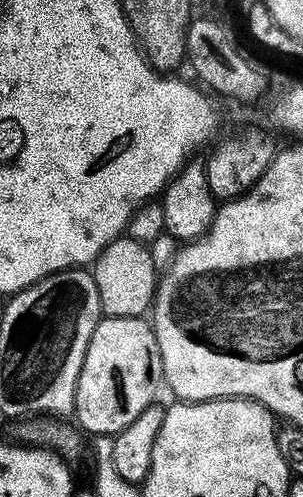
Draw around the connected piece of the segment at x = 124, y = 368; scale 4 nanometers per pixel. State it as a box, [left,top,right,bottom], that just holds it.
[75,316,164,434]

